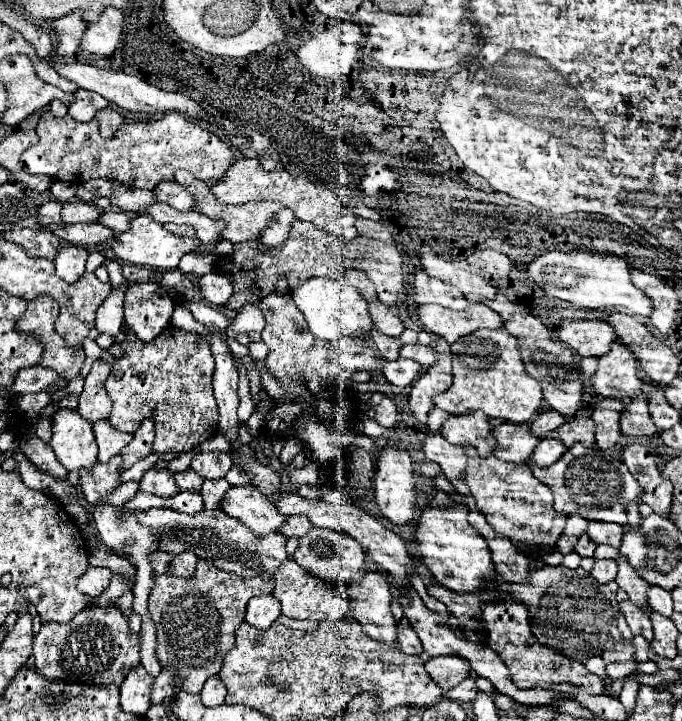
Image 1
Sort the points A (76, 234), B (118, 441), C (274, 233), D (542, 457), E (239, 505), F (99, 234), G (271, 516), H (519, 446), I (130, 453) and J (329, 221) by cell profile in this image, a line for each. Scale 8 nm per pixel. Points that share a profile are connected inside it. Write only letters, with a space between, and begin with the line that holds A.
A F
B
C
D
E G
H
I
J

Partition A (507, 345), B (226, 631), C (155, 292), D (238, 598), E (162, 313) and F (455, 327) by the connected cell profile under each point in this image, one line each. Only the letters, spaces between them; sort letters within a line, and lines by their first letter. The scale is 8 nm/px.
A
B D
C E
F

